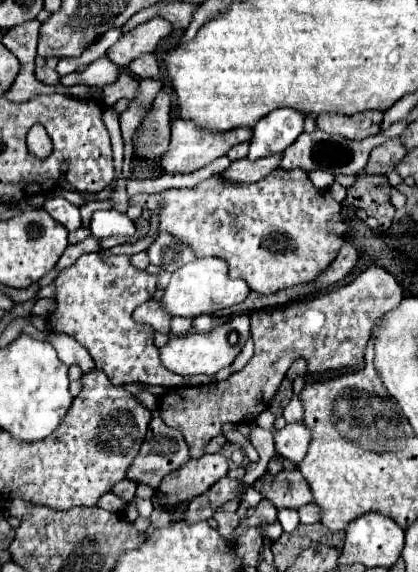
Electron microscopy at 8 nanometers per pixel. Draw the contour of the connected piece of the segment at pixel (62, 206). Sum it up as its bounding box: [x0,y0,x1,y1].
[43,196,81,230]

